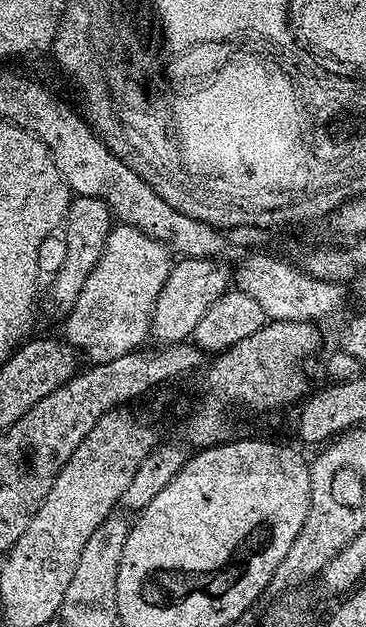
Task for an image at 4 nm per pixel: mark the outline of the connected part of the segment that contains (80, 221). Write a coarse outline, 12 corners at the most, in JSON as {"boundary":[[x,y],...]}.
{"boundary":[[99,197],[65,217],[66,263],[45,311],[64,317],[99,261],[115,220]]}

